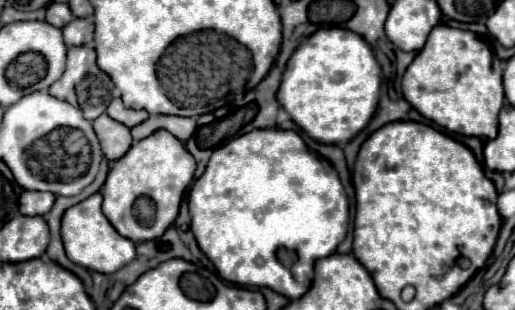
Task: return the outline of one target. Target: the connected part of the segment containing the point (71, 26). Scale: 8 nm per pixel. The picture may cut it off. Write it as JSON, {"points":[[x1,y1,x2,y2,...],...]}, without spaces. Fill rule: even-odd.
{"points":[[73,19,63,27,65,45,91,45,93,43,93,19]]}

